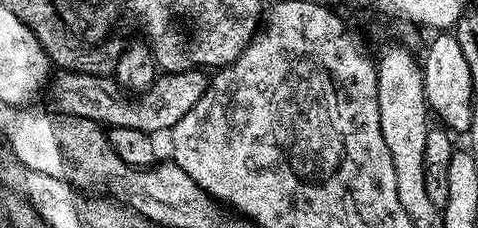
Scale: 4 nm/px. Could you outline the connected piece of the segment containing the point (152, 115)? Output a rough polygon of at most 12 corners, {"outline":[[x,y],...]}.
{"outline":[[64,70],[56,108],[104,127],[170,131],[207,90],[206,72],[164,72],[137,103],[114,78]]}

